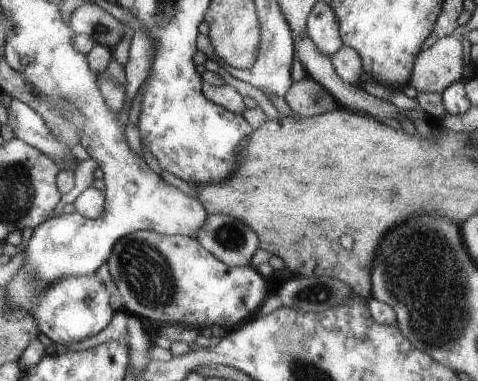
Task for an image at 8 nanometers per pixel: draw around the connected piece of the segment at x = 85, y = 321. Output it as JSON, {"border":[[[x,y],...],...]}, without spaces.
{"border":[[[96,273],[84,277],[66,277],[52,283],[44,293],[36,297],[32,305],[32,316],[40,334],[52,342],[64,346],[80,343],[102,332],[112,323],[115,311],[110,307],[110,297],[114,293],[116,293],[115,284],[112,282],[112,285],[106,287]]]}

